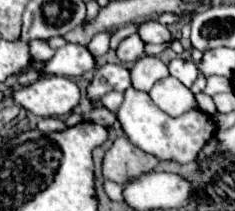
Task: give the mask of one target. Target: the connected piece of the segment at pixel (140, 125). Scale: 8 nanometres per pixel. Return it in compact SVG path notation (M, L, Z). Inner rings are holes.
M128 87L124 91L124 101L122 101L116 117L122 125L122 131L130 139L130 143L140 147L142 151L158 157L160 161L178 161L178 163L196 161L200 149L216 133L216 123L208 113L204 113L200 109L192 109L180 117L170 117L152 103L148 93L138 91L134 87Z

